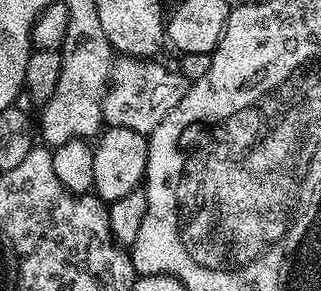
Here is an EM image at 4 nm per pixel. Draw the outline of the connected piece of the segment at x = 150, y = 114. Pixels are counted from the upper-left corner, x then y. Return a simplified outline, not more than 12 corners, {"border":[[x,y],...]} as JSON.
{"border":[[119,59],[102,119],[149,135],[189,82],[159,61]]}

